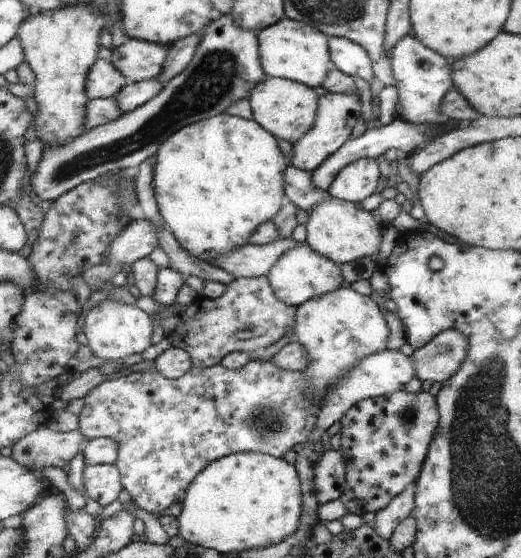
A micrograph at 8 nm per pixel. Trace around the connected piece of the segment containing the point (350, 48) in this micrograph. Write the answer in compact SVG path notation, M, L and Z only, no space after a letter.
M332 37L327 40L327 52L330 64L339 72L347 76L357 76L378 88L384 86L373 76L371 62L361 46L341 37Z

